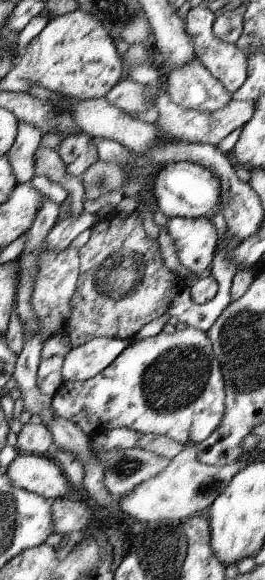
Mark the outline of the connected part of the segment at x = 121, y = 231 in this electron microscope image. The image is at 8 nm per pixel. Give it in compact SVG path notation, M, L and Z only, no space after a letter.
M139 212L127 218L117 218L115 214L99 220L89 234L89 244L83 244L79 254L79 276L75 282L75 292L69 298L69 318L67 318L67 338L71 348L79 348L93 338L117 338L129 340L139 334L139 330L151 320L165 314L173 298L183 290L181 280L163 266L157 240L147 238L143 232L143 222Z

